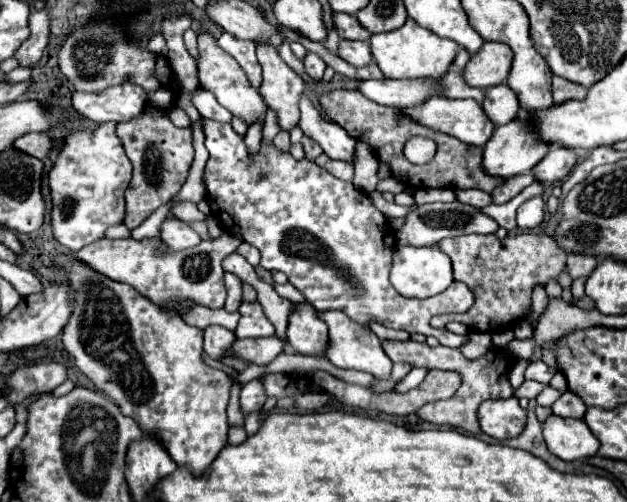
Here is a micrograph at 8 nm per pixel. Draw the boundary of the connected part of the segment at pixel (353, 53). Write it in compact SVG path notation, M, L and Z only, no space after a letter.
M341 40L339 42L339 56L361 68L361 66L367 66L373 62L373 56L371 56L371 48L369 48L369 42L363 42L363 40Z

